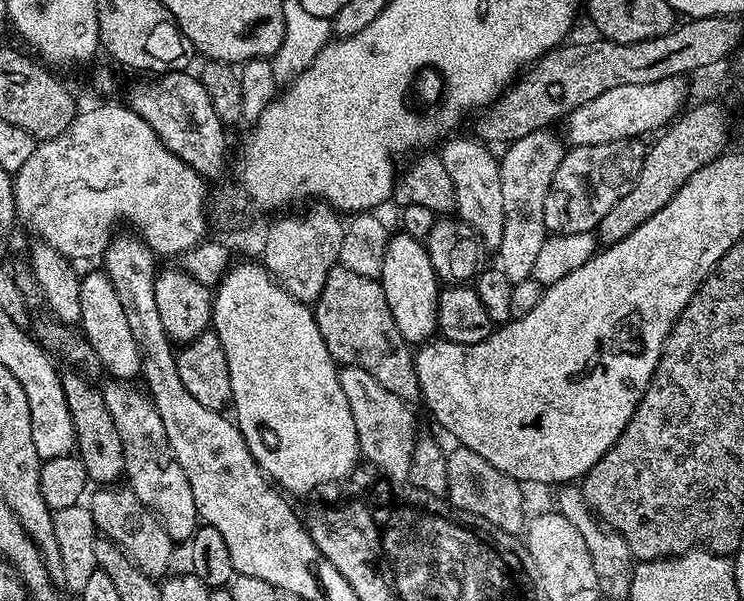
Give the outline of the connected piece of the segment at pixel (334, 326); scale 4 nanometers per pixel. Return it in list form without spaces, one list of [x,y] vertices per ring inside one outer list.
[[[334,267],[326,274],[326,286],[314,305],[316,325],[322,334],[322,342],[326,342],[326,350],[330,350],[337,365],[366,370],[370,378],[374,378],[390,394],[398,394],[398,398],[409,402],[420,400],[420,387],[413,349],[408,341],[402,338],[402,330],[394,322],[394,314],[390,314],[390,306],[386,302],[386,294],[382,290],[379,279],[371,280],[362,274],[354,274],[354,270]]]

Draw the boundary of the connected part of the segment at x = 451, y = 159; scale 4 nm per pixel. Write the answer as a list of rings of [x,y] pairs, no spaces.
[[[471,139],[452,140],[444,149],[439,149],[438,155],[442,166],[446,166],[446,174],[450,174],[450,182],[454,182],[455,215],[475,230],[485,249],[496,250],[502,242],[502,226],[506,224],[506,213],[502,210],[500,162],[487,152],[489,149],[479,139]]]

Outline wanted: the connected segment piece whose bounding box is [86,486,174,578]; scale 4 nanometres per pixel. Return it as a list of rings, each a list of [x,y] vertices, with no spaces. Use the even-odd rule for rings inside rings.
[[[100,486],[95,490],[97,492],[92,497],[87,497],[86,507],[92,512],[97,533],[103,539],[117,544],[136,563],[138,570],[142,570],[142,574],[153,578],[167,577],[170,572],[168,567],[172,564],[174,542],[160,525],[155,512],[140,502],[127,486]]]

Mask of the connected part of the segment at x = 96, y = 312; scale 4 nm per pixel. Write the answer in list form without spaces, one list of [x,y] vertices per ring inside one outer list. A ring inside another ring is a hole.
[[[102,270],[83,273],[80,287],[80,315],[79,327],[84,337],[94,346],[94,354],[98,354],[101,369],[109,377],[131,381],[140,376],[140,355],[138,354],[138,342],[134,342],[134,334],[126,323],[126,314],[122,305],[118,303],[118,294],[110,282],[110,278]]]

